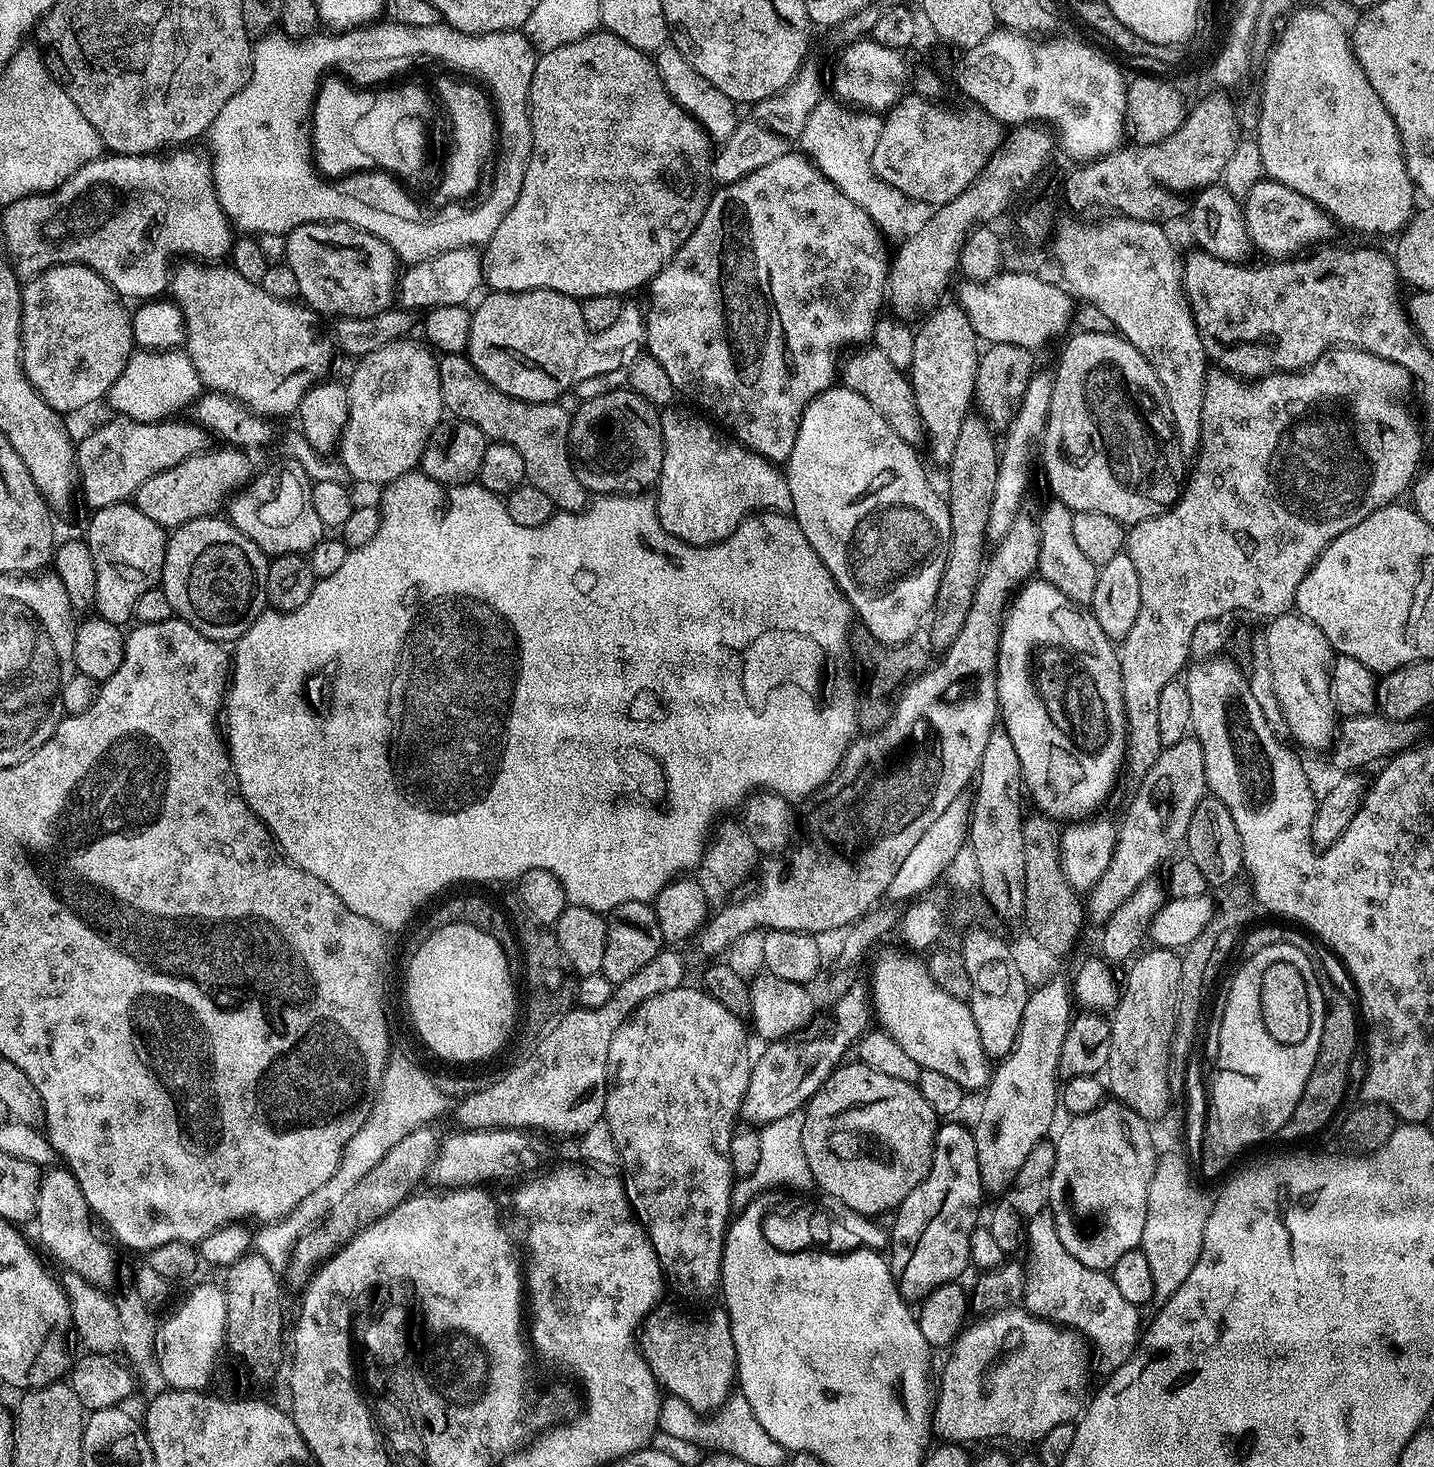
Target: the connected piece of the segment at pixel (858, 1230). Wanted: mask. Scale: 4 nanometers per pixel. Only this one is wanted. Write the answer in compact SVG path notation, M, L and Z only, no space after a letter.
M821 1195L819 1201L798 1205L788 1214L765 1215L761 1224L763 1236L776 1250L794 1253L817 1248L825 1252L843 1255L845 1252L861 1250L881 1251L890 1242L889 1231L881 1227L871 1217L850 1210L833 1196Z

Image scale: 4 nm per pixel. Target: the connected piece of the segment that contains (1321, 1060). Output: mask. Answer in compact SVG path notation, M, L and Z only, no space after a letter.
M1332 984L1323 985L1322 995L1326 1007L1314 1070L1310 1070L1310 1078L1306 1078L1306 1086L1302 1090L1302 1098L1298 1098L1298 1106L1294 1106L1294 1114L1280 1127L1279 1139L1304 1140L1322 1131L1331 1122L1332 1115L1339 1110L1344 1100L1344 1091L1348 1088L1348 1075L1352 1072L1352 1059L1356 1056L1358 1008Z

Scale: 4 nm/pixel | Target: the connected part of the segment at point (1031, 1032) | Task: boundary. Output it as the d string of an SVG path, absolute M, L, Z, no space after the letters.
M1055 978L1029 995L1026 1010L1022 1010L1022 1026L1012 1053L995 1065L992 1079L983 1089L984 1101L980 1104L974 1131L980 1187L985 1193L1004 1192L1013 1187L1018 1170L1022 1170L1022 1162L1026 1162L1030 1150L1034 1150L1034 1146L1049 1135L1056 1108L1058 1112L1062 1042L1074 1015L1074 1000L1069 985L1059 982Z

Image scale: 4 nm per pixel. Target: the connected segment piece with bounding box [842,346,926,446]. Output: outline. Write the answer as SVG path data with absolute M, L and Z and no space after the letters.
M868 346L857 352L860 353L843 363L843 387L862 394L862 398L866 398L866 402L870 402L870 406L874 406L874 410L878 410L878 414L882 414L882 418L886 418L890 430L894 430L894 434L898 434L898 438L902 438L902 442L913 446L925 443L924 423L920 417L918 402L914 398L911 379L901 368L892 365L890 358L886 358L886 354L882 354L882 350Z

